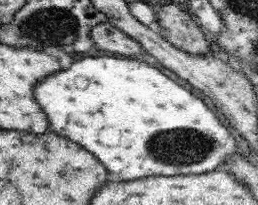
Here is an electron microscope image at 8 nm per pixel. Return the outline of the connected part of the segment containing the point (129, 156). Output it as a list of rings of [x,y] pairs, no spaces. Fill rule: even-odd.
[[[103,55],[102,57],[83,57],[74,60],[70,65],[70,69],[62,69],[62,73],[54,73],[54,77],[50,77],[50,81],[46,81],[46,85],[42,85],[42,89],[38,89],[38,101],[42,101],[42,109],[46,109],[46,113],[50,113],[50,125],[54,125],[54,133],[58,133],[62,137],[70,137],[70,141],[78,141],[84,149],[90,149],[90,153],[94,153],[102,161],[102,165],[106,165],[106,169],[110,169],[110,173],[120,175],[120,179],[124,179],[124,181],[142,179],[142,177],[150,177],[150,175],[188,175],[188,173],[198,175],[198,173],[208,173],[208,171],[214,171],[218,165],[222,165],[228,155],[236,153],[236,139],[216,119],[216,115],[208,109],[208,105],[204,105],[190,91],[186,91],[184,87],[174,83],[170,77],[158,68],[132,57],[118,58]]]

